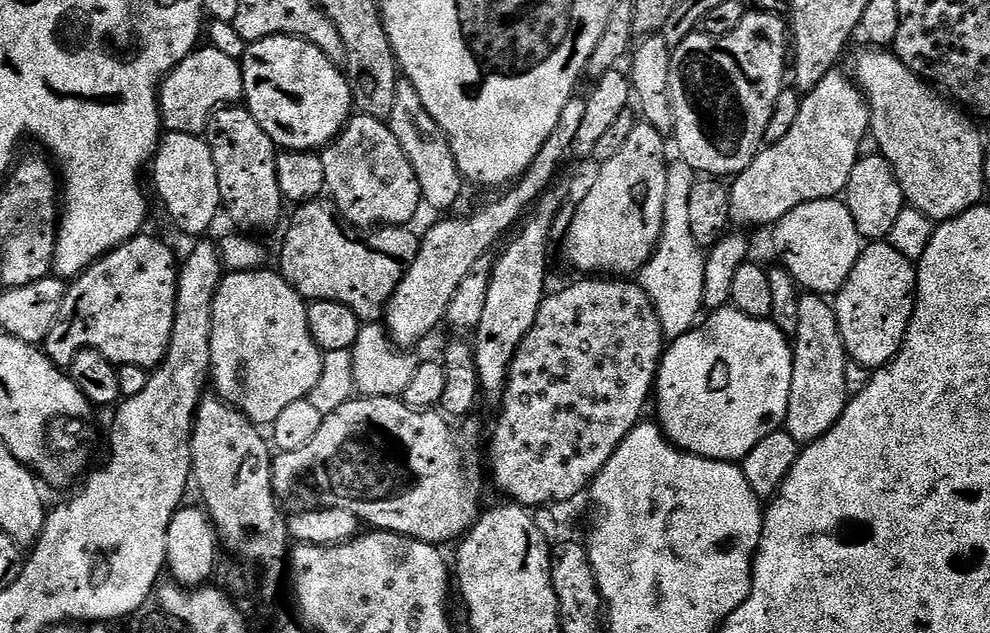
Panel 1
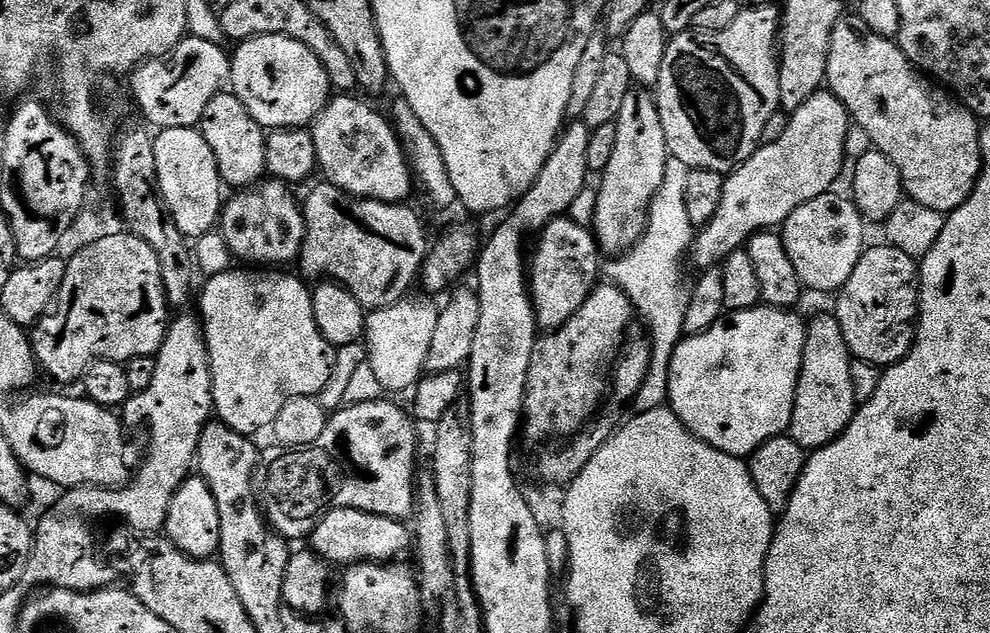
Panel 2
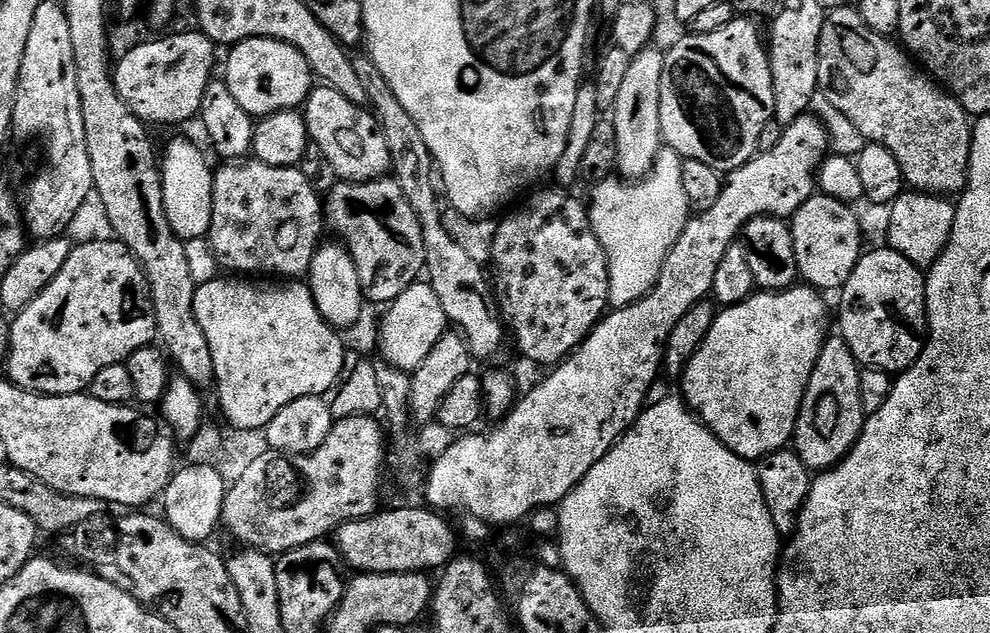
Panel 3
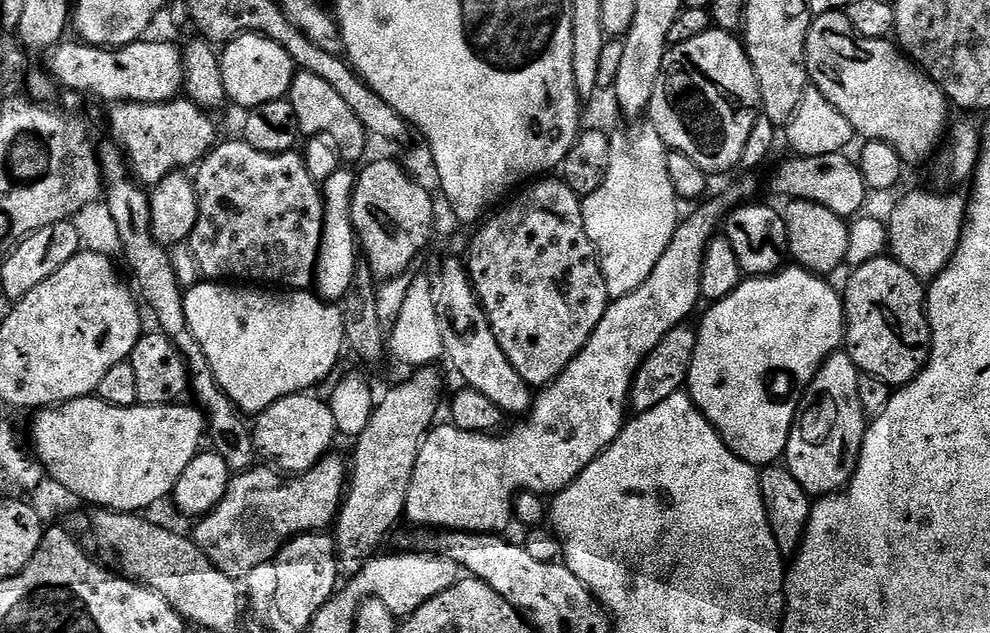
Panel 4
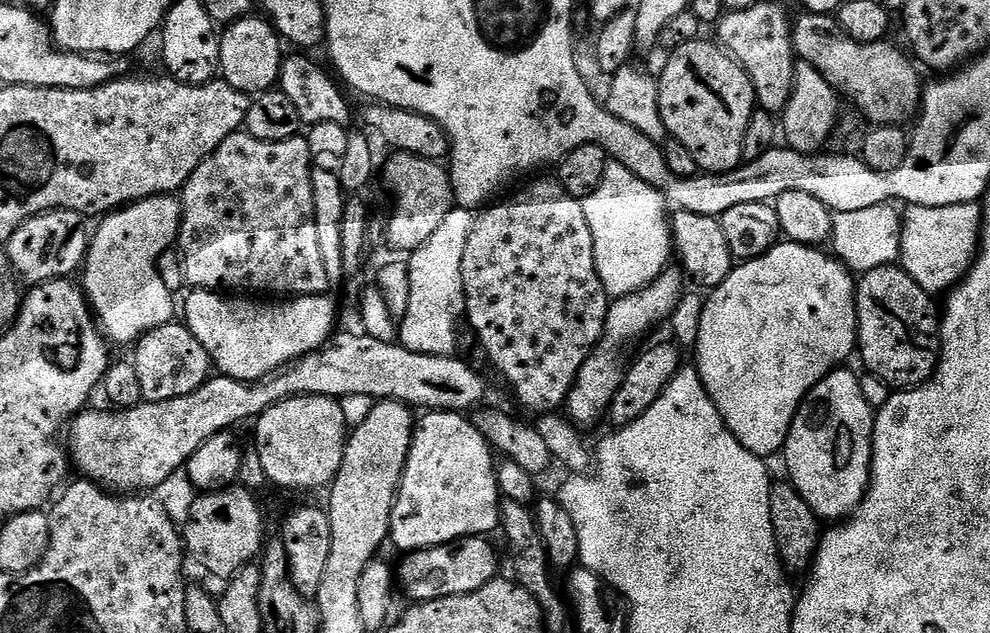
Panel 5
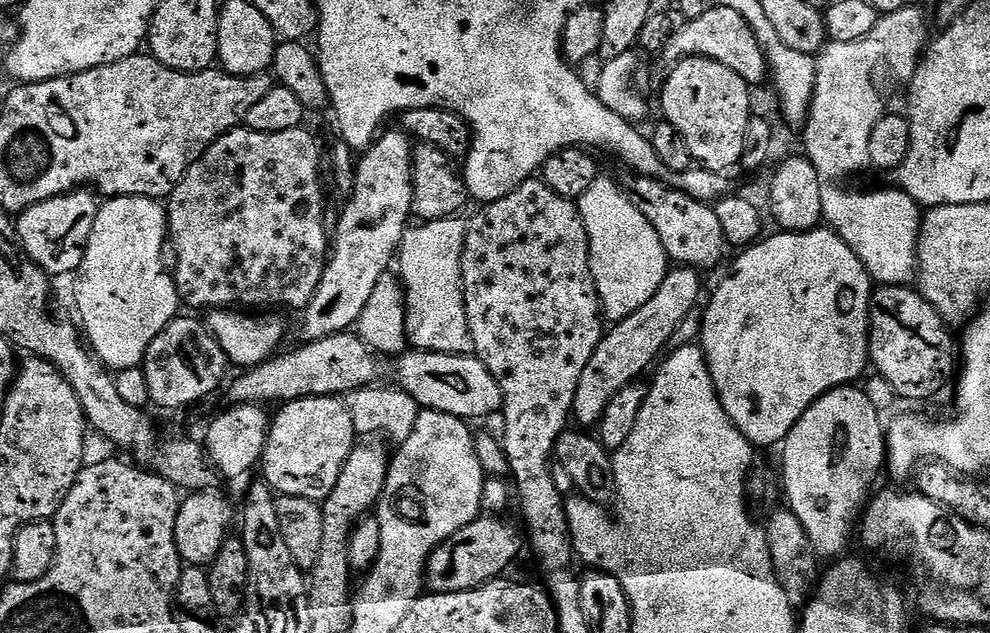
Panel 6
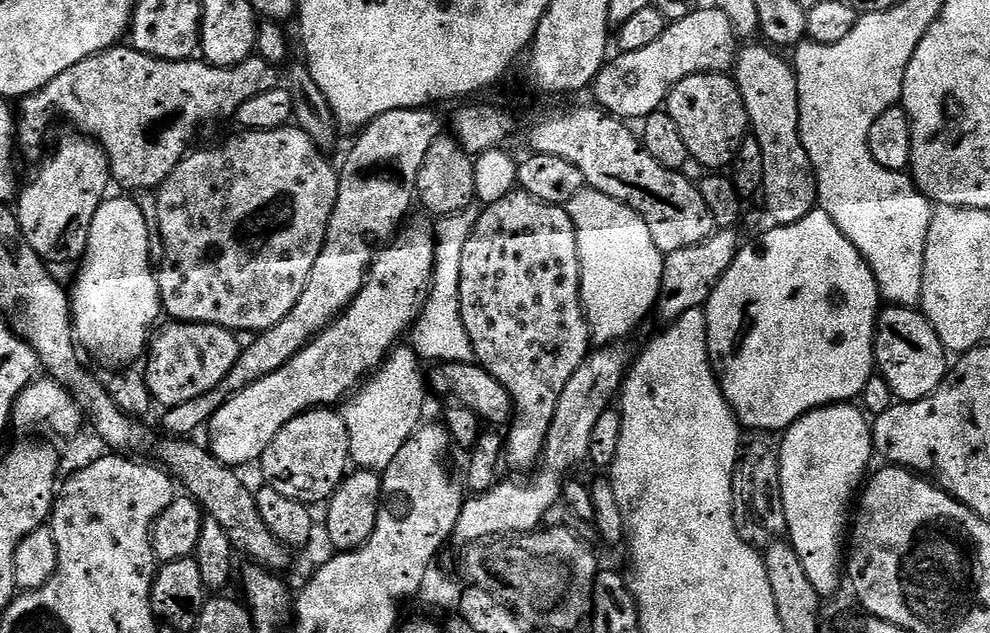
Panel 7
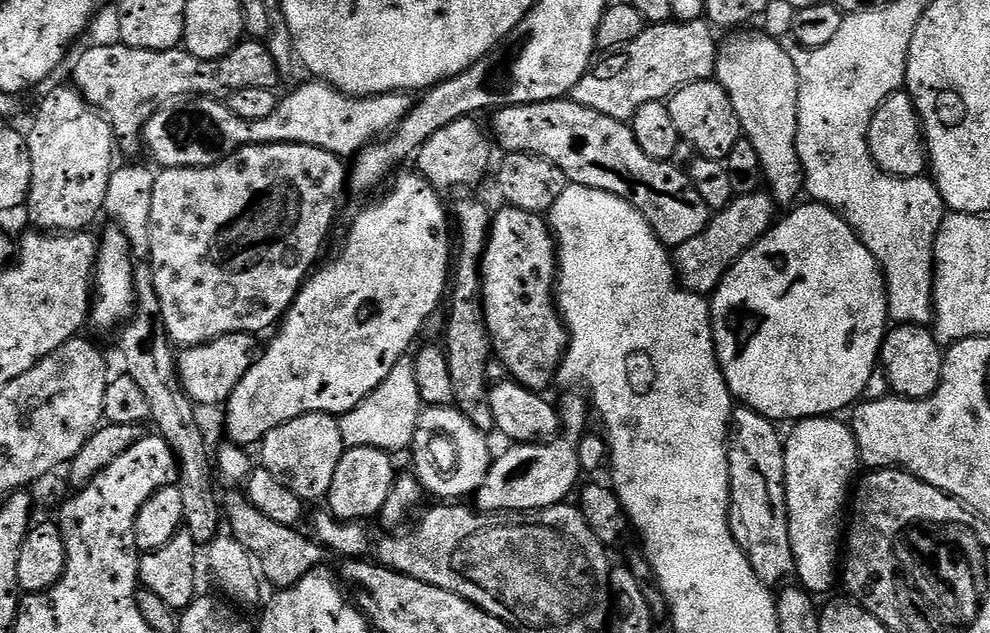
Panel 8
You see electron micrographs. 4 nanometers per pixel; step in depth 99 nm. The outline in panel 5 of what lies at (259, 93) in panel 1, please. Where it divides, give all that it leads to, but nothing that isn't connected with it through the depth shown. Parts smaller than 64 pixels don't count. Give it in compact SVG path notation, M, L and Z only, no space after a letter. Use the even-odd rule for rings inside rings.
M249 14L227 25L220 38L219 75L227 84L234 86L234 90L249 94L275 89L280 79L282 63L281 37L267 19L257 16Z

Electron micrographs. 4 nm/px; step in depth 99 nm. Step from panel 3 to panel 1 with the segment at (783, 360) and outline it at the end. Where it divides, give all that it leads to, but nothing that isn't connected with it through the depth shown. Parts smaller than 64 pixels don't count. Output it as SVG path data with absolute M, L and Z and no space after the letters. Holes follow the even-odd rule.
M731 306L715 309L709 316L712 317L708 321L705 319L691 332L667 345L654 385L655 419L668 443L690 455L740 462L758 442L762 442L762 438L766 438L766 434L784 428L790 406L790 382L794 378L793 345L771 319L750 318Z

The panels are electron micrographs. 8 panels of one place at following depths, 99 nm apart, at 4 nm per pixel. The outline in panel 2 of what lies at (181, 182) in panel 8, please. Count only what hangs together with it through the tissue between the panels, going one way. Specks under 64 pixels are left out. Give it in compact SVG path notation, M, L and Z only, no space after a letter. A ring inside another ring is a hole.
M271 178L247 189L235 193L232 201L223 205L218 230L226 240L226 246L232 251L237 261L245 260L248 266L288 266L297 259L300 254L300 247L304 241L304 210L301 201L291 187L283 184L281 180Z

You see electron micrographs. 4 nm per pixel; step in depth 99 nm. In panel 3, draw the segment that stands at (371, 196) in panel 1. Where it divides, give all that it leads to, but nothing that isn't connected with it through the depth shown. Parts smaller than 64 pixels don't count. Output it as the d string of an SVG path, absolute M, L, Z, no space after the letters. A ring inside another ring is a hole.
M327 86L313 87L302 105L308 127L308 138L320 147L324 160L337 172L344 182L364 184L367 180L378 180L389 175L392 167L391 154L380 123L367 107L342 98L338 90Z

